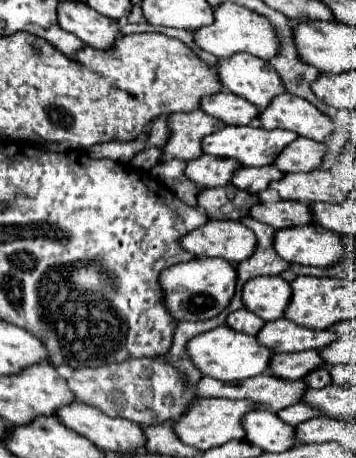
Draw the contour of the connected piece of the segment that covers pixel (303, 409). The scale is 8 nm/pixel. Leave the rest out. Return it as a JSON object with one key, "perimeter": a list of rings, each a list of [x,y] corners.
{"perimeter":[[[300,401],[300,405],[296,403],[296,405],[292,405],[292,407],[286,407],[286,409],[278,411],[278,417],[280,417],[282,421],[286,421],[286,423],[290,423],[290,425],[296,427],[296,425],[300,425],[300,423],[312,419],[312,417],[320,417],[320,411],[318,411],[318,409],[312,411],[310,403],[304,405],[304,403]]]}

